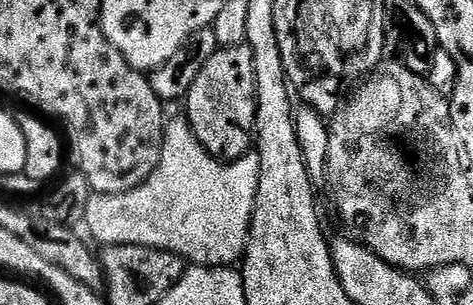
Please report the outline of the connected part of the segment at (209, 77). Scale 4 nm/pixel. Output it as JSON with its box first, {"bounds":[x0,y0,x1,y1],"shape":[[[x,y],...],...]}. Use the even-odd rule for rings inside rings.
{"bounds":[185,43,257,161],"shape":[[[246,43],[236,47],[220,47],[213,57],[209,57],[205,69],[201,69],[201,74],[197,76],[197,81],[193,81],[193,89],[189,89],[185,100],[187,112],[185,118],[191,124],[193,133],[197,141],[210,155],[216,159],[224,161],[234,161],[252,150],[256,142],[255,118],[257,117],[257,73],[253,65],[253,49]]]}

